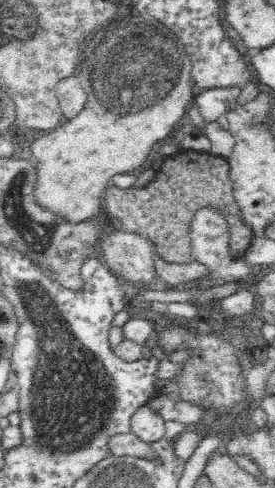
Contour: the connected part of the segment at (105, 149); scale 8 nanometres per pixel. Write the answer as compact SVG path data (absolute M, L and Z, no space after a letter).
M185 58L179 78L169 94L153 106L143 108L139 114L115 116L109 110L101 114L99 104L89 99L85 109L75 118L63 121L57 128L38 133L36 140L28 143L24 151L30 154L32 162L37 162L32 190L36 206L69 224L79 224L87 218L107 220L108 216L101 207L101 195L111 178L117 174L129 174L145 164L149 154L153 154L153 148L159 142L167 141L173 126L186 117L193 100L191 66Z

